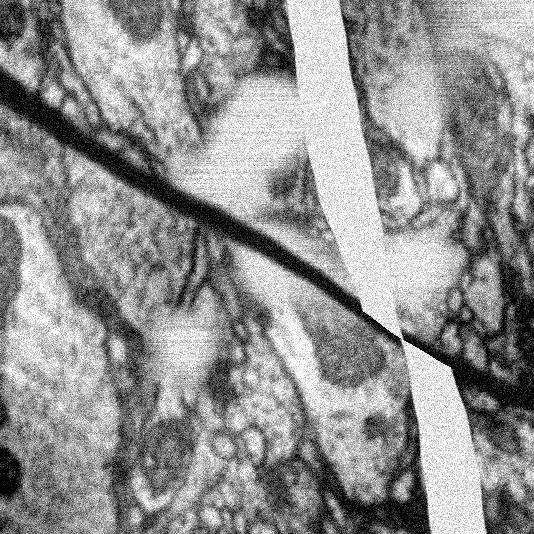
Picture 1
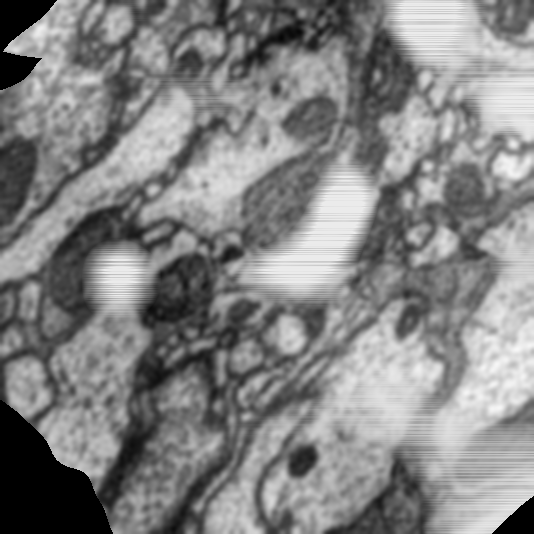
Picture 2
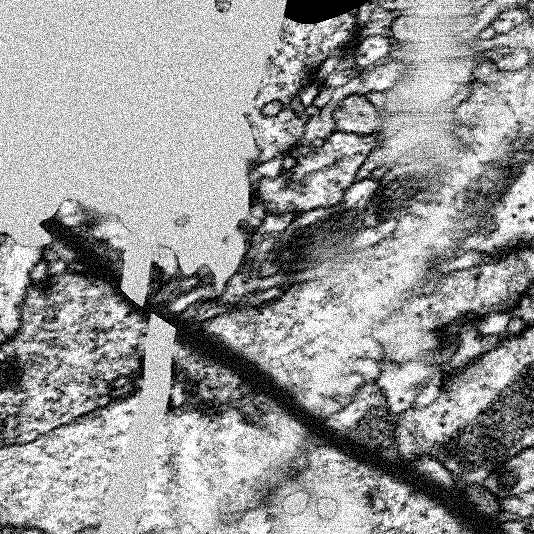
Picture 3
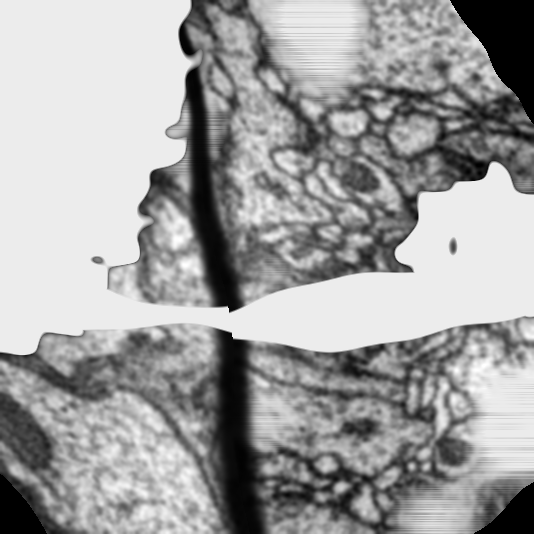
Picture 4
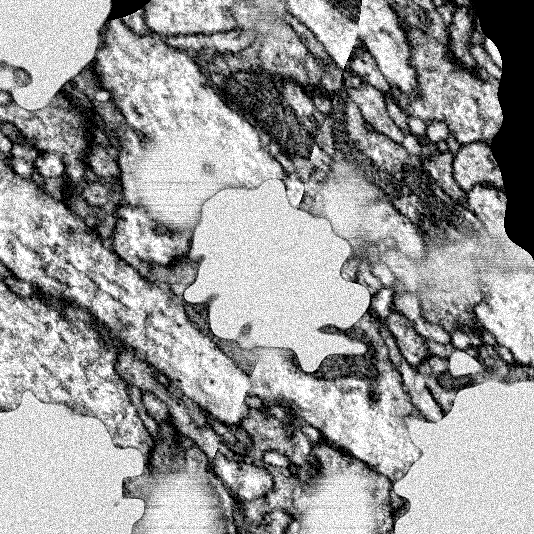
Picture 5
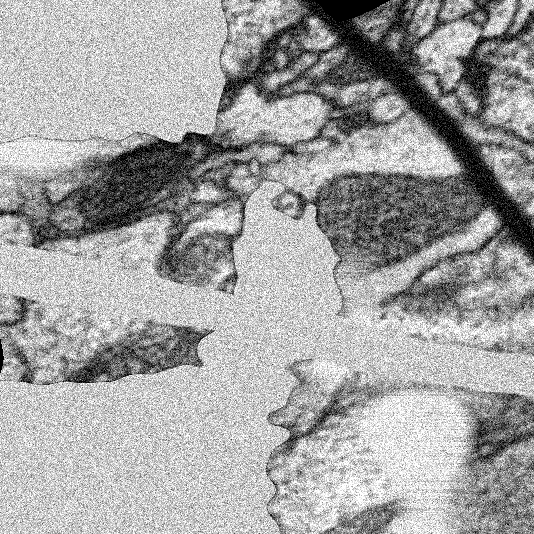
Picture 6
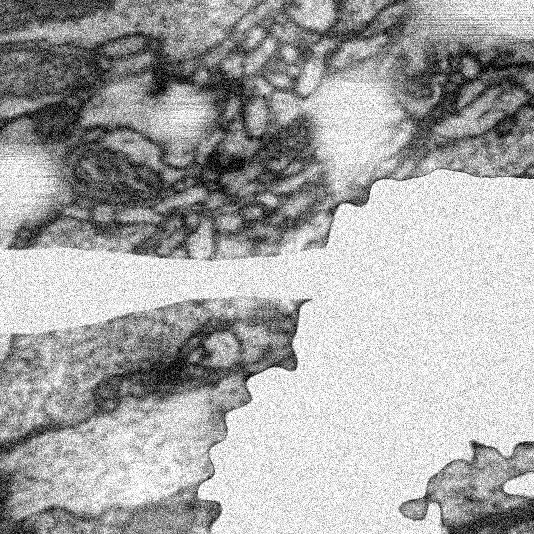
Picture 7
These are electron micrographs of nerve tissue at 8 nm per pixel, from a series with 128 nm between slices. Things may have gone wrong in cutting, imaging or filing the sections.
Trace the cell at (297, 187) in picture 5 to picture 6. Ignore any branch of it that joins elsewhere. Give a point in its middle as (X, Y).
(207, 193)

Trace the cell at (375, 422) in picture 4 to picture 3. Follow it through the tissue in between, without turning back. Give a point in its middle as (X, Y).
(479, 291)

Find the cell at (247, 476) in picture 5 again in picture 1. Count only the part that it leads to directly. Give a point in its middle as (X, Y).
(224, 445)

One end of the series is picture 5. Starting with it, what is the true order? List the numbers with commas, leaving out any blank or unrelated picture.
5, 1, 6, 2, 4, 7, 3

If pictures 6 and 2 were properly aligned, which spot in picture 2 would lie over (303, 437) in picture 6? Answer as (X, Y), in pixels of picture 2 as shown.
(332, 386)

